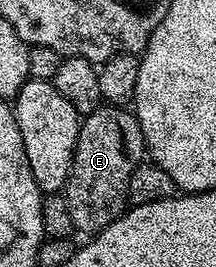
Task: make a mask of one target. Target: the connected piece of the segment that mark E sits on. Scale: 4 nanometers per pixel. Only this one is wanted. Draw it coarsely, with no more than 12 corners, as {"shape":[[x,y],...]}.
{"shape":[[128,108],[80,122],[63,190],[92,235],[125,212],[146,153]]}

